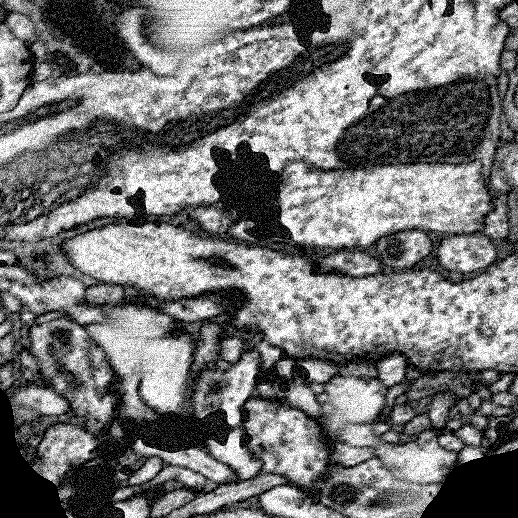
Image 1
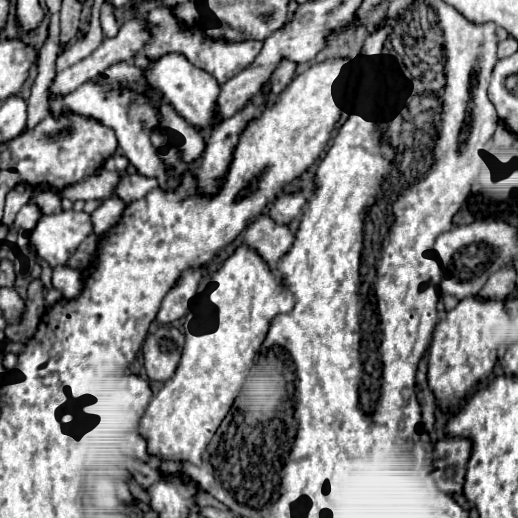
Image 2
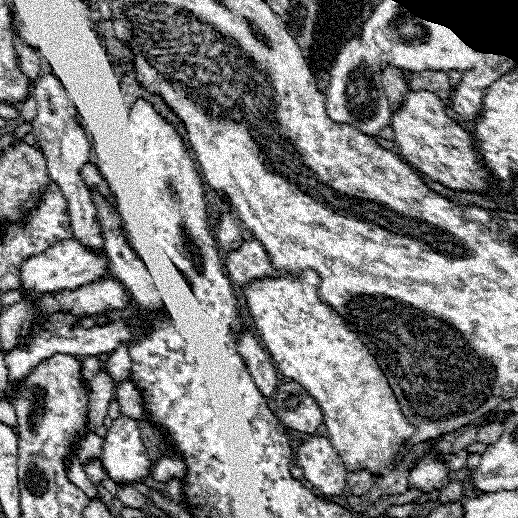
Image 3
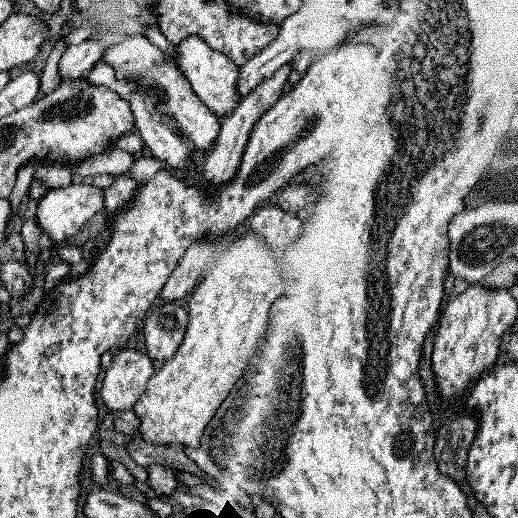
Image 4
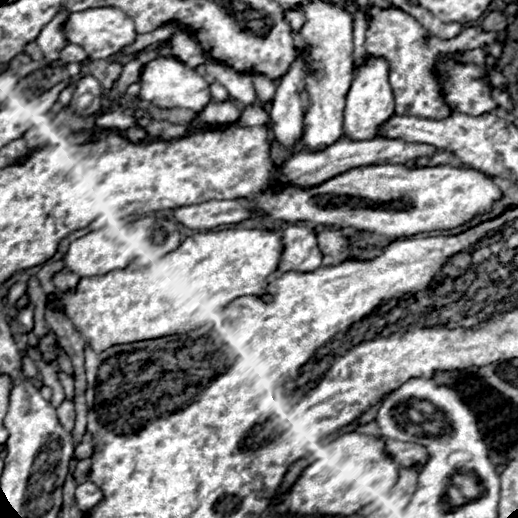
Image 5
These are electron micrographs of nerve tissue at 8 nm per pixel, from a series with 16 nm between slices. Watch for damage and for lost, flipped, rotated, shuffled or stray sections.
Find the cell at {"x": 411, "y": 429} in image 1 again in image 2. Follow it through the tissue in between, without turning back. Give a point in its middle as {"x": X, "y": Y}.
{"x": 6, "y": 279}

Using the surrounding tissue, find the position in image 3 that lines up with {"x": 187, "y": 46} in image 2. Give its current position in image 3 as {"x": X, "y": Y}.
{"x": 21, "y": 249}

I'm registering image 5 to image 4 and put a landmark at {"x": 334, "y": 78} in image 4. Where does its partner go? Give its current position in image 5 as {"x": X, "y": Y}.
{"x": 450, "y": 190}

